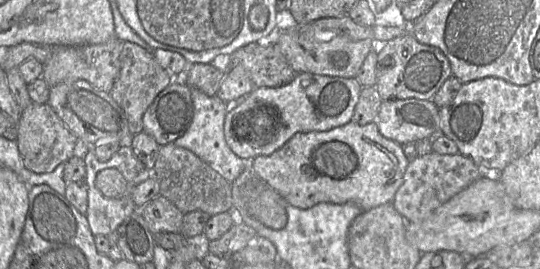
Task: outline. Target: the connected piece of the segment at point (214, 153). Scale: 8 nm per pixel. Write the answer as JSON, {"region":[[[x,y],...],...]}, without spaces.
{"region":[[[190,87],[194,104],[194,115],[186,133],[173,143],[193,152],[202,161],[232,184],[249,167],[249,163],[235,155],[226,143],[224,122],[229,106],[217,95],[207,96],[196,88]]]}

